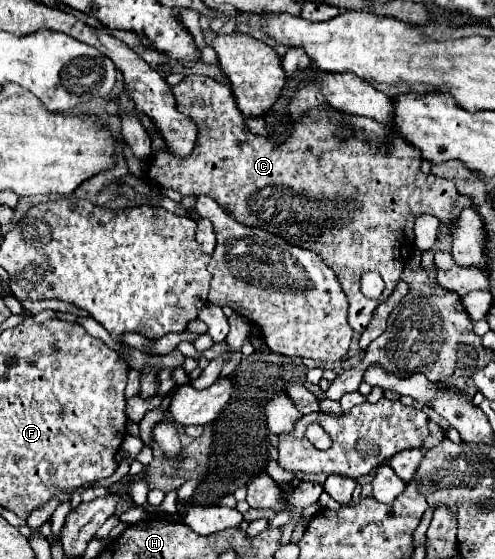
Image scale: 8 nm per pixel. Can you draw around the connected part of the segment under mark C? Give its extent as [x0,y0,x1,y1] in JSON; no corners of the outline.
[146,76,456,334]

